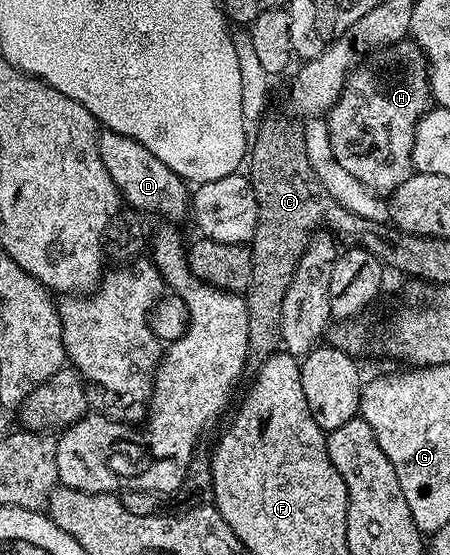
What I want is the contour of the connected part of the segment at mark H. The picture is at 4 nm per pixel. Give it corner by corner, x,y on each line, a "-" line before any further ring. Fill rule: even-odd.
408,45
403,52
397,50
399,49
392,50
392,55
387,55
384,59
364,58
347,75
339,99
325,115
329,145
333,145
333,157
337,157
341,169
353,173
353,177
364,183
368,191
376,193
395,191
412,175
411,150
415,140
415,130
420,117
433,107
429,67
419,48

